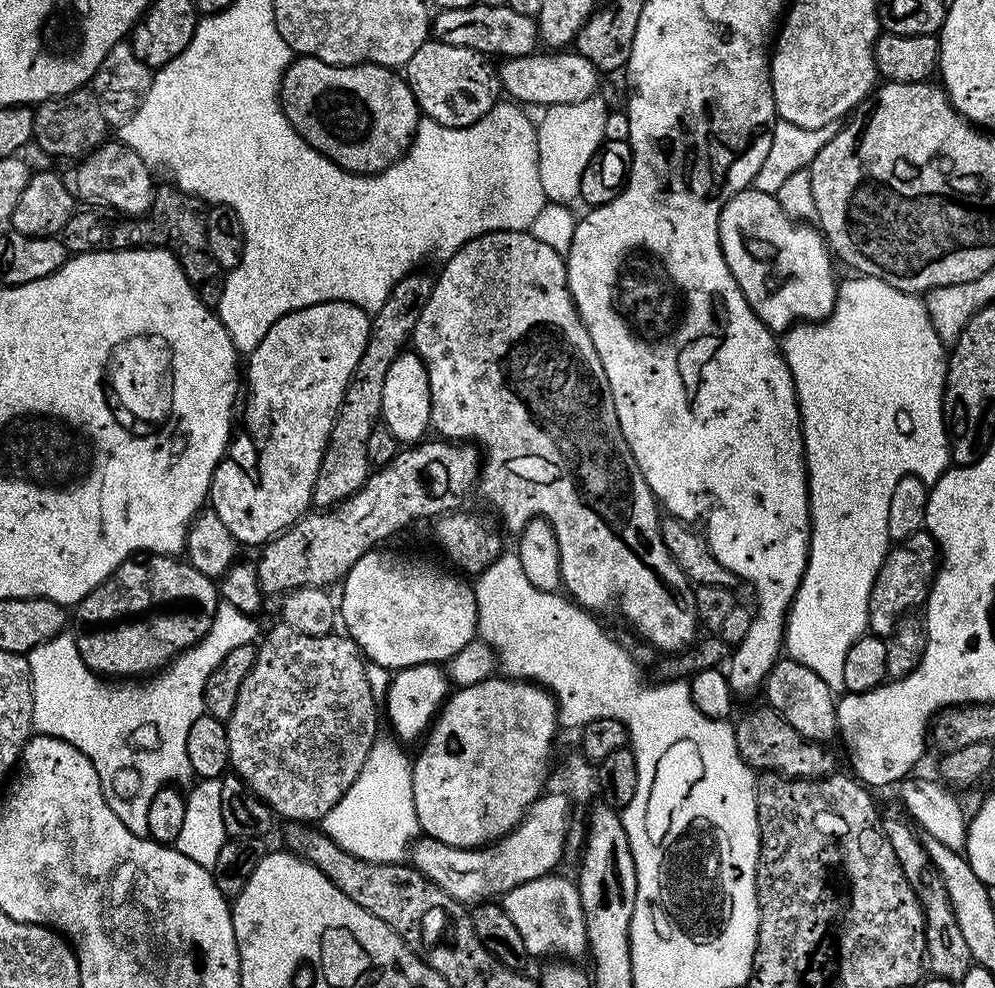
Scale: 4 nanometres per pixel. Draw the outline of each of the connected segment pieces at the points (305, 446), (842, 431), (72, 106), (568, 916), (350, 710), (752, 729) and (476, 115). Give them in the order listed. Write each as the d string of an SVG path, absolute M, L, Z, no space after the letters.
M345 300L322 302L314 306L306 306L302 310L294 310L290 314L278 318L278 322L274 322L274 326L270 326L266 338L262 338L262 342L258 342L258 346L254 346L254 350L247 353L246 395L242 400L242 408L244 404L244 425L241 428L239 425L238 431L231 437L228 451L224 453L224 457L218 462L216 469L212 471L212 491L210 493L211 508L218 514L218 518L222 518L222 522L226 522L226 530L230 530L230 534L234 534L234 538L241 545L256 544L255 546L263 546L267 544L279 532L285 532L295 520L299 520L313 507L312 491L314 490L314 482L318 478L318 470L322 466L322 458L328 445L330 430L334 426L334 418L338 414L342 398L346 394L346 386L352 381L354 366L358 366L358 358L362 358L362 350L366 350L368 331L371 325L369 313L363 312L361 308L350 302Z
M856 274L853 277L853 280L839 281L836 305L826 319L819 322L797 322L783 333L779 341L780 351L784 353L784 361L796 387L796 402L800 407L804 467L808 469L808 513L812 515L812 543L808 545L807 568L789 608L788 623L785 624L785 649L791 659L809 666L810 670L814 670L814 674L818 674L818 678L822 678L822 682L826 682L826 686L830 686L836 694L844 692L842 669L846 663L846 650L850 650L850 646L854 646L859 636L869 631L868 603L872 578L884 565L884 558L888 555L890 547L886 517L890 510L890 494L894 494L894 486L898 486L898 482L904 476L917 476L923 484L934 485L940 481L941 474L947 472L950 467L948 430L944 426L944 379L948 373L946 344L928 318L925 301L919 295L898 290L873 276Z
M90 88L43 100L41 104L35 105L32 117L34 144L37 144L48 156L81 159L105 143L106 132L110 130L110 125L102 115L97 96Z
M549 874L522 882L522 886L514 886L502 898L506 914L510 914L514 926L518 926L518 934L522 934L522 942L526 942L529 957L544 956L551 948L561 948L568 958L587 953L586 918L577 881L560 875Z
M277 622L268 633L259 641L254 666L250 674L246 674L246 682L242 682L242 690L238 690L238 702L234 702L234 710L226 721L228 729L229 754L228 763L231 771L240 777L259 800L264 801L277 817L285 816L288 822L320 822L330 810L354 786L354 778L362 770L366 758L372 749L372 743L378 738L376 732L376 696L372 693L372 684L368 681L368 668L365 657L360 648L353 642L352 637L347 634L329 634L326 636L311 636L310 634L298 634L288 624Z
M761 706L748 712L740 721L735 721L736 749L748 763L748 767L760 772L780 772L793 778L819 778L831 776L837 771L836 760L823 744L806 739L786 718L770 707Z
M429 38L425 44L418 46L414 58L410 58L410 62L406 65L406 79L421 113L427 119L447 128L465 128L478 122L498 103L499 96L496 95L501 95L502 92L497 69L491 68L488 63L489 57L483 52L475 52L466 46L450 46L435 38Z

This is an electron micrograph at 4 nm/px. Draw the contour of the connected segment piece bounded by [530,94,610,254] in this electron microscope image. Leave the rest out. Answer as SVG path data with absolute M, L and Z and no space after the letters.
M597 94L590 98L582 98L582 102L562 102L549 104L543 109L544 117L536 124L536 137L538 138L538 172L542 178L545 204L538 210L538 218L534 218L531 234L538 238L545 246L552 247L562 254L570 250L574 242L574 230L578 219L577 213L572 213L566 205L580 195L582 186L582 173L590 158L604 143L606 118L610 105Z

